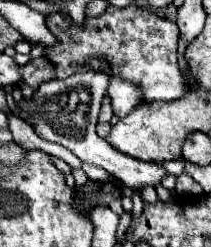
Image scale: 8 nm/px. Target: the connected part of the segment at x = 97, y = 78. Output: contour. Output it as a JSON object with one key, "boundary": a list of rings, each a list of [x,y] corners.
{"boundary":[[[79,72],[65,80],[49,80],[37,88],[37,94],[33,94],[33,98],[23,98],[17,104],[17,110],[23,112],[23,120],[27,120],[33,126],[39,138],[61,144],[63,148],[71,150],[81,162],[107,170],[111,176],[115,176],[125,186],[135,190],[139,190],[143,184],[155,186],[165,176],[165,170],[161,166],[153,162],[141,162],[137,158],[129,158],[127,154],[121,154],[109,142],[99,138],[95,132],[97,114],[99,114],[101,100],[107,92],[107,84],[109,84],[109,76],[101,72]]]}

